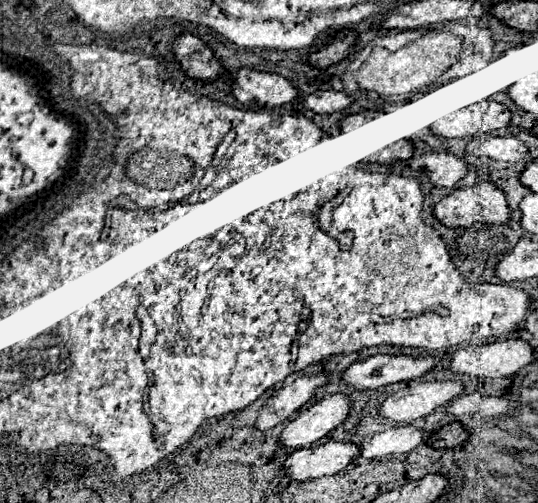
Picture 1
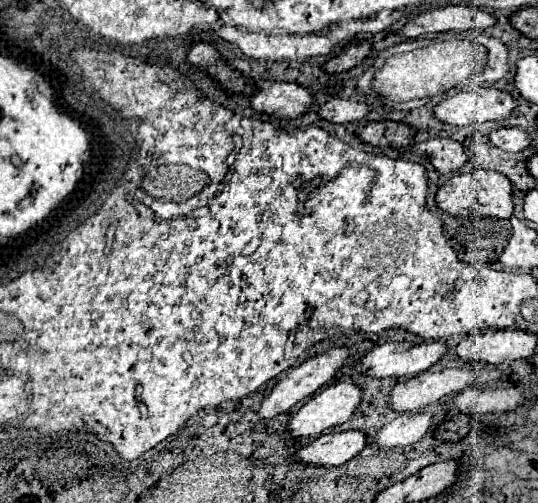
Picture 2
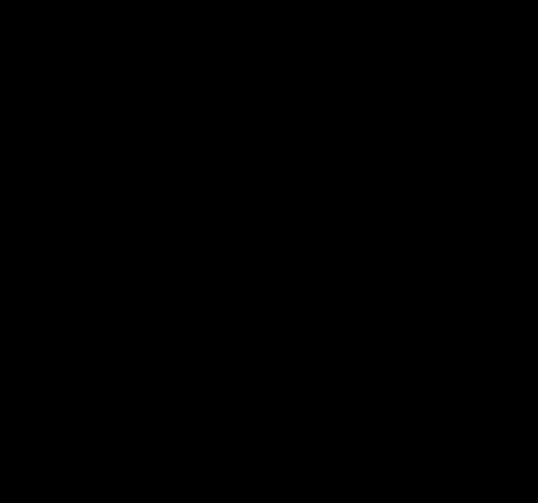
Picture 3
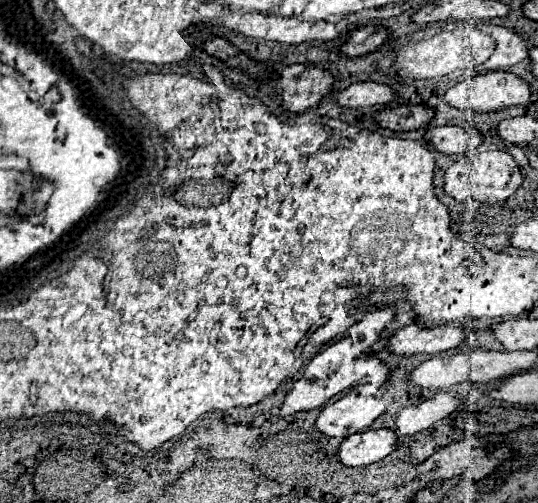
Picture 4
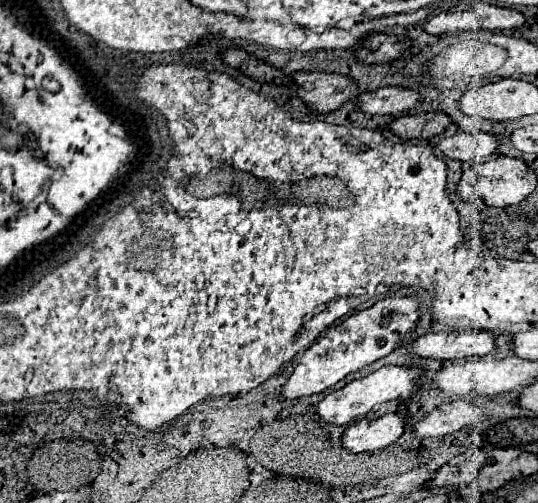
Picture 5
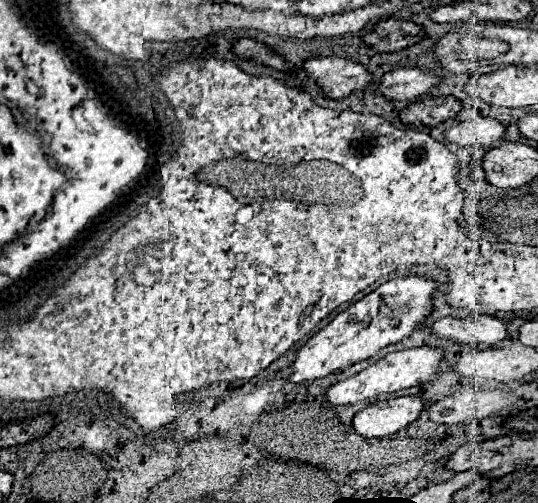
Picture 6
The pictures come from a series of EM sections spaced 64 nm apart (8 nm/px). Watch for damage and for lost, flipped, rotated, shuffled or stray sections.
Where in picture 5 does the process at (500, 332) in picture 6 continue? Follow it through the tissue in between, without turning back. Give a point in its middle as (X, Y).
(441, 345)

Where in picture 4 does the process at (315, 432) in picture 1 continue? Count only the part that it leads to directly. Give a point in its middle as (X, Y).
(362, 407)

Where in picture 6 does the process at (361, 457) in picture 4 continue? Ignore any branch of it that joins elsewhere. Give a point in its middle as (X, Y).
(393, 415)

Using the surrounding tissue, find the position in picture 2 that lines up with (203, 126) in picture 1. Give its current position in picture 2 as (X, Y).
(210, 139)

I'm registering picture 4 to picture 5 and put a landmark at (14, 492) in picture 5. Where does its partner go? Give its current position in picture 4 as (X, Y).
(20, 502)

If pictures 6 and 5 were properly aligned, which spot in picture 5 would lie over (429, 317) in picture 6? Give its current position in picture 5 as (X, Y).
(430, 328)

